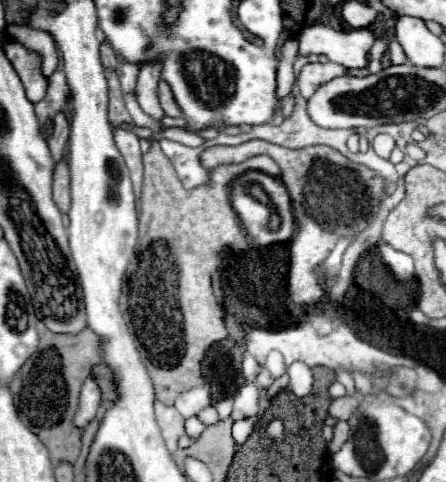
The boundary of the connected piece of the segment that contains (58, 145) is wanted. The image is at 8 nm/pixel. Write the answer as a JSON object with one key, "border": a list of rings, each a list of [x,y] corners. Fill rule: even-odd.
{"border":[[[58,112],[54,116],[54,134],[52,138],[48,138],[48,148],[52,154],[52,160],[58,164],[64,160],[64,146],[68,142],[70,136],[70,122],[68,116],[64,112]]]}

